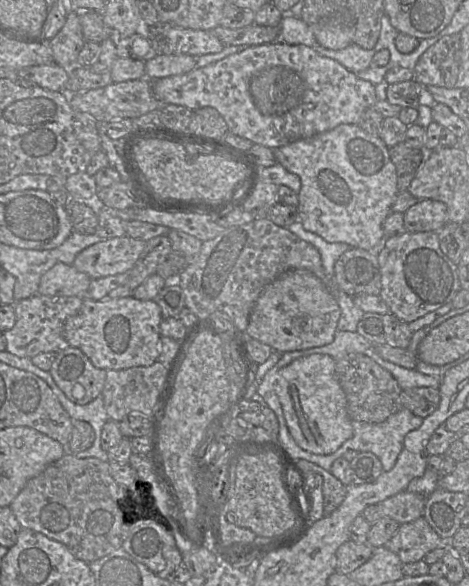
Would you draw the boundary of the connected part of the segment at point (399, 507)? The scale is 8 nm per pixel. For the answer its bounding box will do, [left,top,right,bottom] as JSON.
[377,491,426,525]

